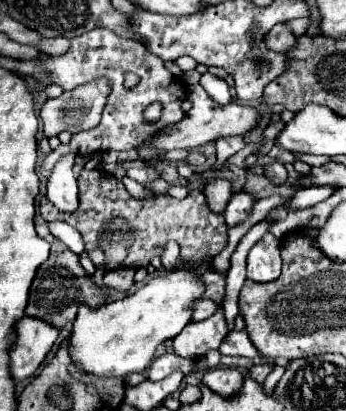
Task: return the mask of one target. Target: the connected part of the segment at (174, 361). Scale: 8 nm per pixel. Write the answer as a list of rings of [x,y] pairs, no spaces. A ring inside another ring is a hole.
[[[163,353],[157,359],[153,359],[153,363],[149,365],[147,379],[159,381],[159,379],[167,377],[169,373],[173,373],[175,369],[183,369],[183,373],[189,373],[193,365],[195,365],[195,361],[179,361],[179,357],[175,357],[173,353]]]

